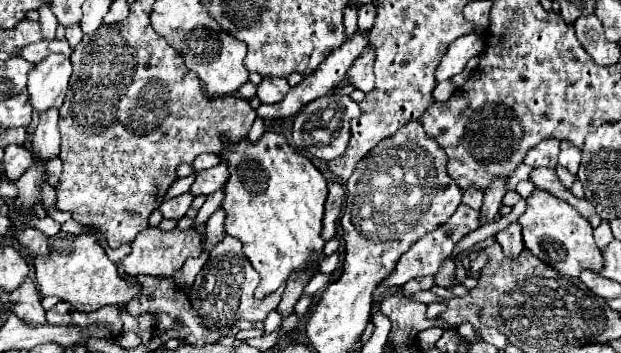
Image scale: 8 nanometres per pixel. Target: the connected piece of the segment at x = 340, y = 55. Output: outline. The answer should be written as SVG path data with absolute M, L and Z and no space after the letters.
M355 31L355 35L351 37L351 39L345 39L345 43L341 45L341 47L337 47L337 49L333 49L327 57L325 57L325 61L311 73L311 75L307 75L299 85L295 85L295 87L291 87L289 89L289 93L279 101L279 103L271 103L271 105L265 105L265 103L261 103L259 105L259 109L257 109L257 113L259 113L259 117L263 117L263 119L281 119L281 117L293 117L293 115L297 115L299 113L299 109L303 109L307 103L311 103L313 99L319 99L319 97L323 97L323 95L327 95L333 87L337 87L339 85L339 81L345 77L345 71L351 67L351 61L355 61L355 57L359 57L359 53L365 49L365 45L369 43L369 31Z

